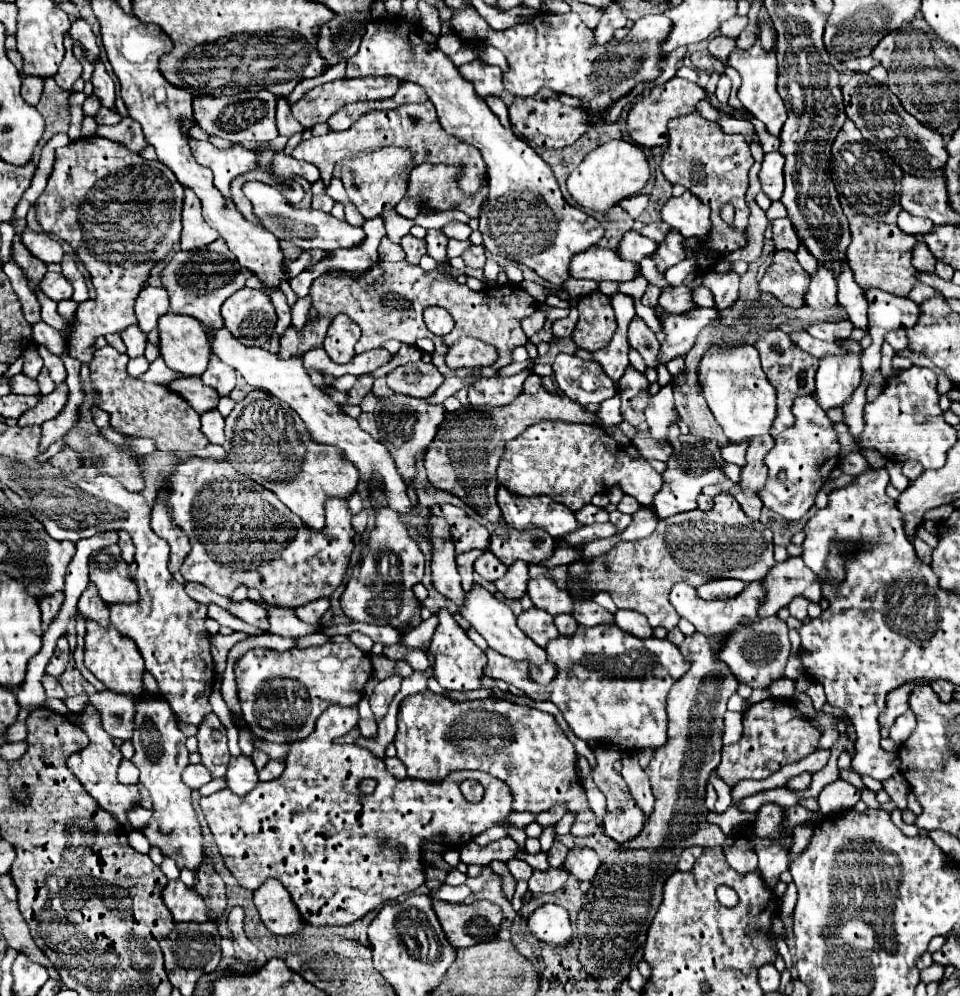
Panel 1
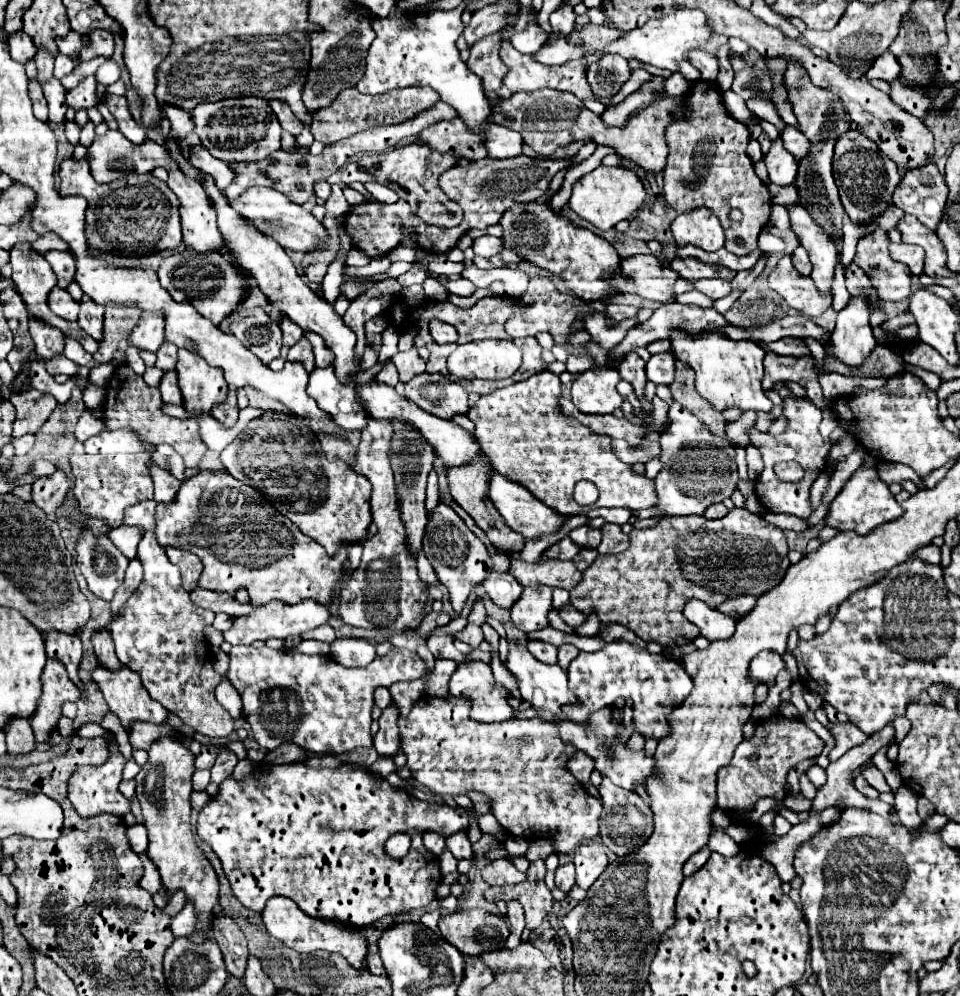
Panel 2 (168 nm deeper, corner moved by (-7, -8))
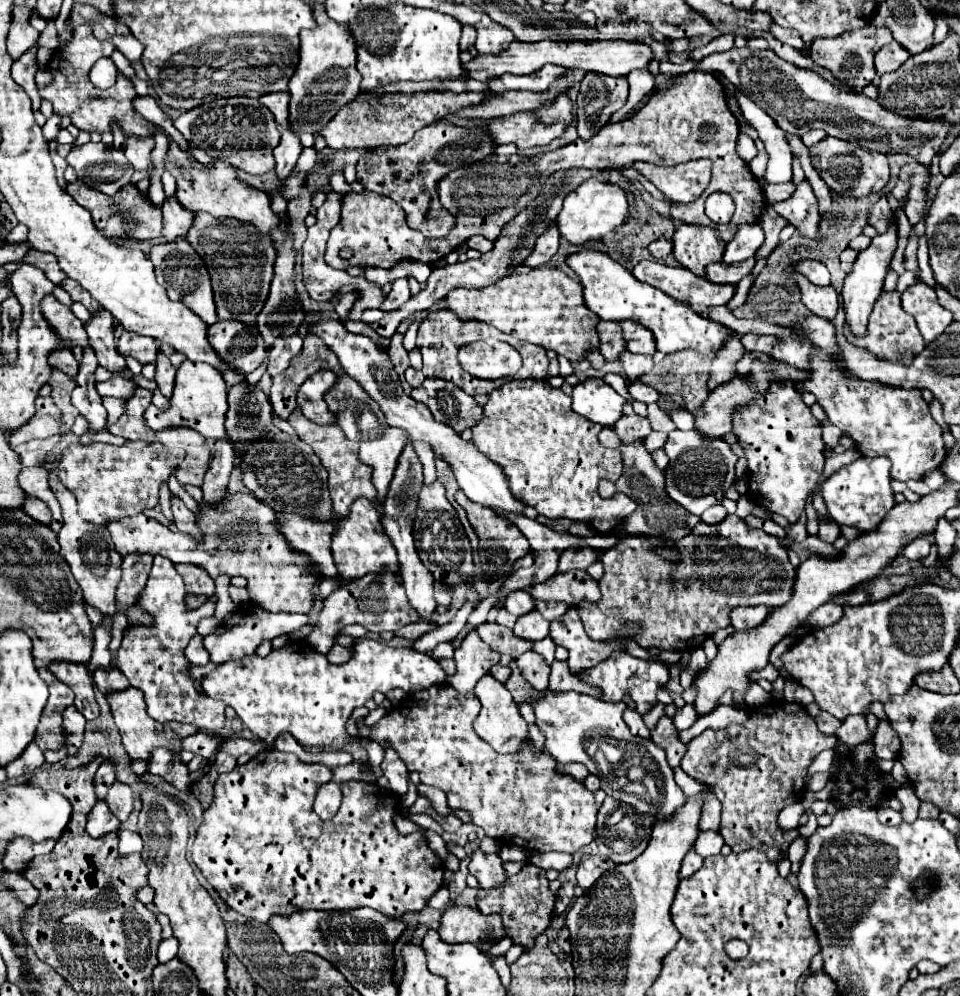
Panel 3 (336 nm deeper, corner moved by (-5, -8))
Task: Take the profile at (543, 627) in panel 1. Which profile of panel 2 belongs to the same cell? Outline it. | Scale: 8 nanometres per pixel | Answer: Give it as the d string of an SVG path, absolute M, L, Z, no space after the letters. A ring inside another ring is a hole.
M528 641L526 643L526 649L532 653L532 657L536 657L538 661L544 661L548 665L554 665L556 663L556 653L558 649L550 643L544 643L544 641Z

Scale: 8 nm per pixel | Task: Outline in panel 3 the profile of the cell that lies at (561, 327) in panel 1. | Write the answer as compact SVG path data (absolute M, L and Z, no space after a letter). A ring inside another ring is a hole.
M536 267L524 275L504 277L490 287L452 289L446 295L446 299L448 299L448 309L456 311L460 319L478 319L478 321L490 323L492 327L496 327L502 333L508 333L520 341L536 343L536 345L542 345L544 349L554 349L558 355L564 355L568 361L582 361L582 359L586 359L586 355L590 351L600 347L598 329L596 329L600 319L594 317L594 313L590 313L590 309L586 309L586 305L582 301L582 285L558 269L548 269L548 267L538 269Z

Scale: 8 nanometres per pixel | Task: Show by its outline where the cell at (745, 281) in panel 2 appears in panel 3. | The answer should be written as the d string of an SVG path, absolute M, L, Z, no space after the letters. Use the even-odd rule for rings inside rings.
M770 207L766 209L766 213L762 213L762 221L760 221L760 227L764 229L764 233L766 233L766 241L764 241L764 245L756 251L756 259L766 259L772 251L774 251L774 247L778 245L778 241L780 241L780 231L782 231L782 227L786 225L786 221L782 221Z

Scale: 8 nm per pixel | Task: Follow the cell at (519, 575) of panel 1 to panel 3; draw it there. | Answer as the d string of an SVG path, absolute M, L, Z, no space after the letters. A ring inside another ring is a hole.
M534 609L534 611L518 617L518 621L514 625L514 633L522 639L538 641L550 633L550 623L538 613L538 609Z

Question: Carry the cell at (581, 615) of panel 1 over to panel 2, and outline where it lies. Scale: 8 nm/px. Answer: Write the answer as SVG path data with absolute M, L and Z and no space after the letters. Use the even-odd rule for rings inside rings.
M564 605L562 609L560 609L560 617L570 625L570 627L580 627L584 621L586 621L586 615L584 613L580 613L578 609L574 609L572 605Z

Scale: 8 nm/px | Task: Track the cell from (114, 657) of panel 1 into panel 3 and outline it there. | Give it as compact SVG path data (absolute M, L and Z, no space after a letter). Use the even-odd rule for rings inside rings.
M128 687L124 691L106 693L106 699L110 703L112 717L116 721L116 727L120 731L120 735L122 735L122 743L124 743L126 753L130 755L130 759L144 759L144 761L148 761L150 759L150 751L154 747L166 747L166 749L172 749L172 751L180 753L180 739L198 731L194 725L186 725L186 723L178 723L178 721L160 723L160 721L152 719L146 713L146 705L144 705L144 697L142 697L140 689Z

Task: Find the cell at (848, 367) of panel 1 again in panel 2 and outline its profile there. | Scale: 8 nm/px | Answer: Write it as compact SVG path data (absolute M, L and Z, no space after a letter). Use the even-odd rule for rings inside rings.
M850 297L850 303L838 313L836 329L830 337L828 353L848 365L860 365L876 347L876 337L868 323L872 303L864 297Z

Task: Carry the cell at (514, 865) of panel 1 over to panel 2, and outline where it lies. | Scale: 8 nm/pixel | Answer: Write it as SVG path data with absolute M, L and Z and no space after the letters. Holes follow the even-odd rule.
M504 859L488 863L480 871L480 877L488 885L514 885L514 883L522 883L524 881L524 873L520 873L510 861L504 861Z

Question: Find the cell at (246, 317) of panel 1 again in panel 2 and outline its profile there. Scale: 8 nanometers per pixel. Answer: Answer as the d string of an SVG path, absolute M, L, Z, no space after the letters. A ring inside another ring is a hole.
M262 307L236 309L236 313L230 313L220 323L220 329L238 337L238 341L246 349L250 349L260 361L264 361L264 365L268 365L280 353L280 327L276 321L270 319L270 315Z

